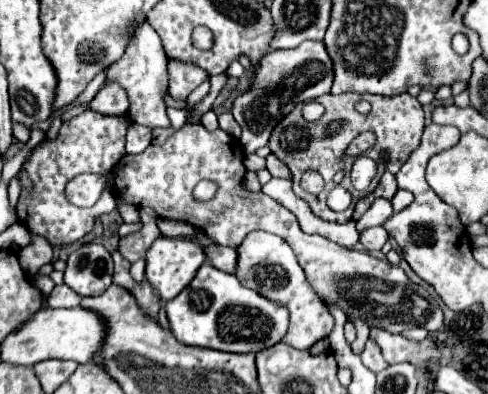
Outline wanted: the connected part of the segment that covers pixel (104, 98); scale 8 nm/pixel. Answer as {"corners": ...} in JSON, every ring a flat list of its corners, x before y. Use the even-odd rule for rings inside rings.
{"corners":[[104,82,102,88,98,90,98,94,92,98,90,108,98,110,102,114,120,116,120,114,128,112,128,94,124,92,124,88,120,88,120,84]]}

